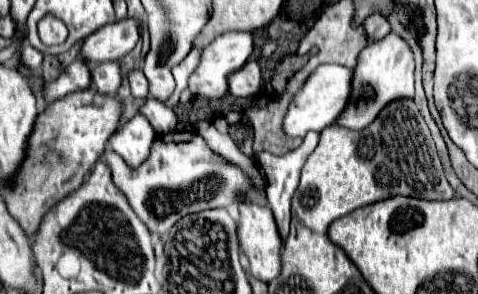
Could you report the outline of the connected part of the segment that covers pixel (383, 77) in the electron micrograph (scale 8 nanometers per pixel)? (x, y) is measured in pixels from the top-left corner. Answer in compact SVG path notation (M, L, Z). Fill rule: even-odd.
M388 33L382 41L374 41L360 51L358 63L352 71L350 101L334 123L346 129L364 129L388 103L404 97L414 97L414 57L410 47L398 35Z

